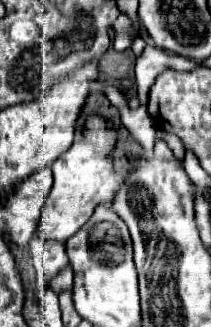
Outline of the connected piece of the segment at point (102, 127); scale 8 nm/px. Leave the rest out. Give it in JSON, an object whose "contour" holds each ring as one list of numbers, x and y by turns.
{"contour":[[89,116,83,132,83,140,75,142,63,156,51,164,53,170,53,190,43,206,41,226,37,234,47,240,61,240,65,242,69,236,73,236,95,212,95,206,99,204,111,204,119,182,113,174,113,158,111,150,115,146,117,132,109,128,109,124,99,116]]}

